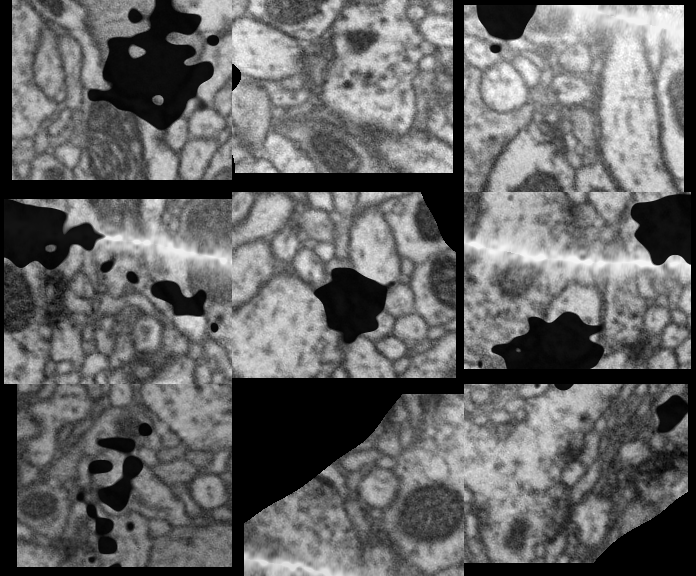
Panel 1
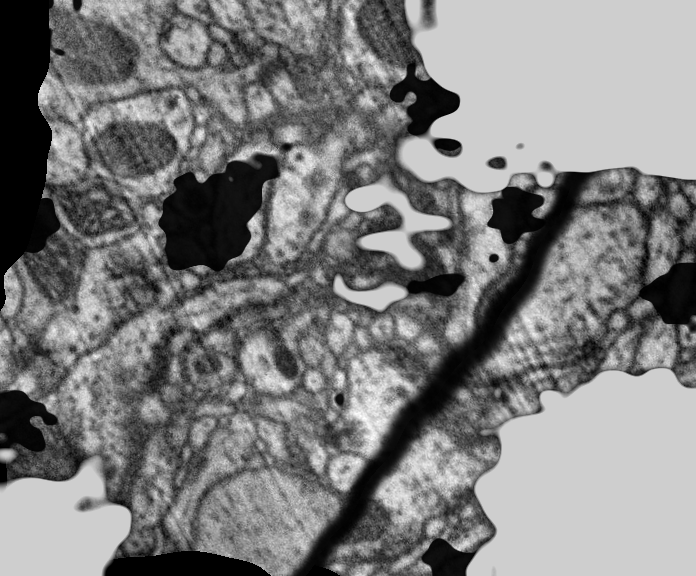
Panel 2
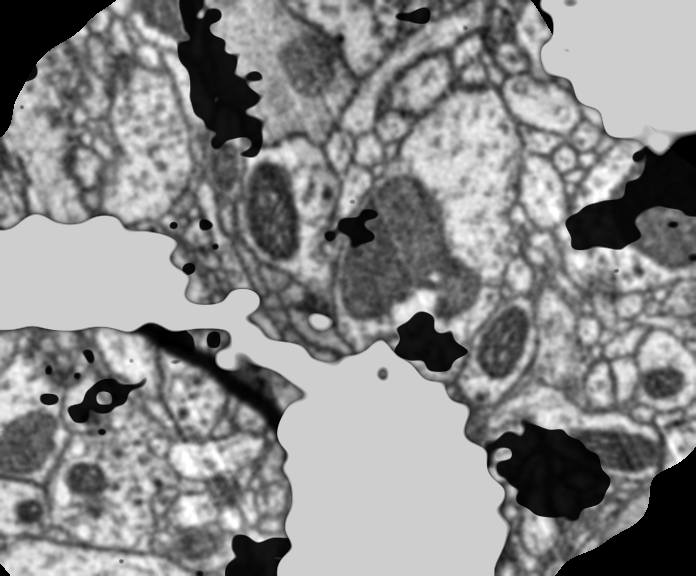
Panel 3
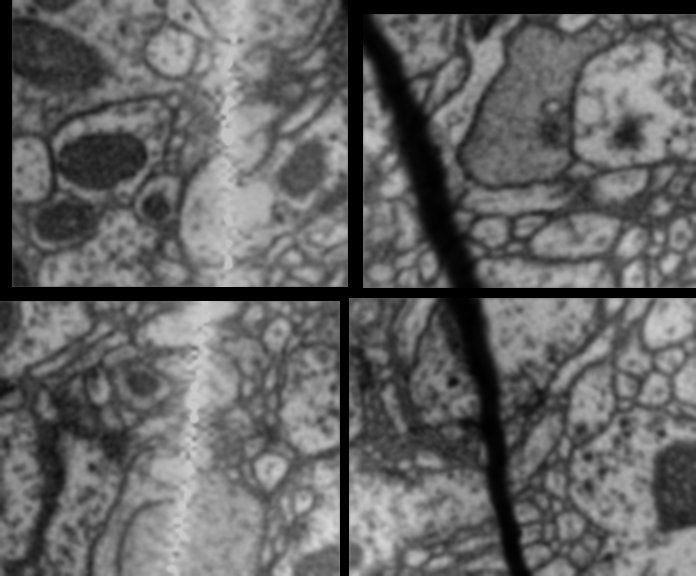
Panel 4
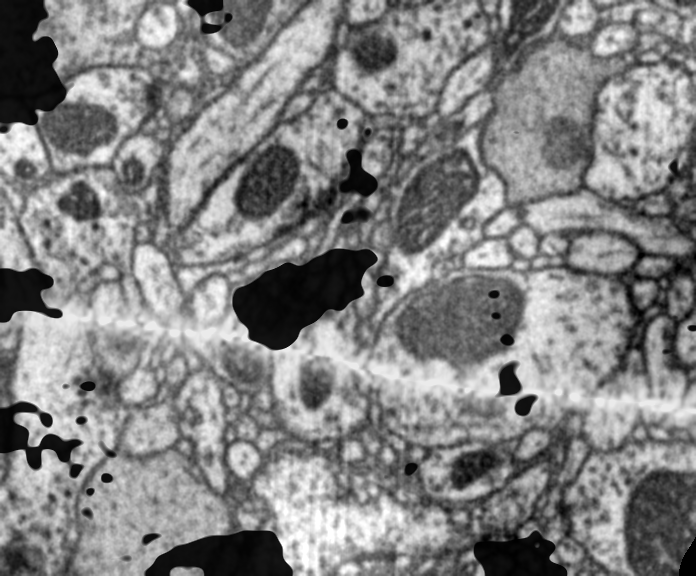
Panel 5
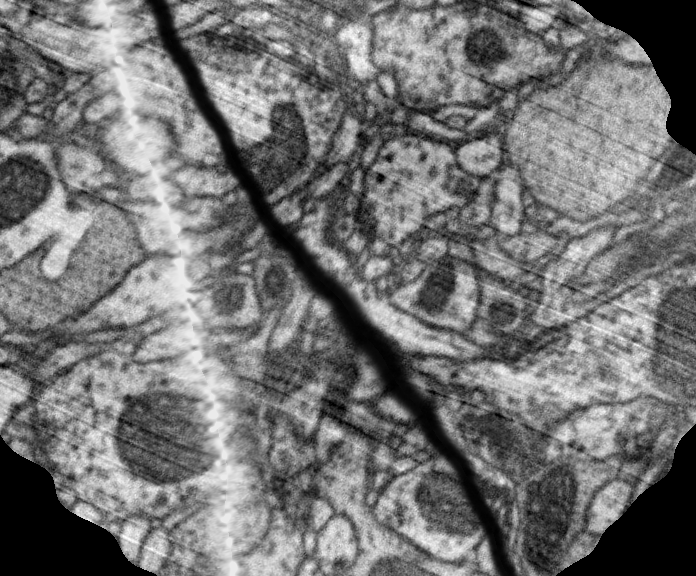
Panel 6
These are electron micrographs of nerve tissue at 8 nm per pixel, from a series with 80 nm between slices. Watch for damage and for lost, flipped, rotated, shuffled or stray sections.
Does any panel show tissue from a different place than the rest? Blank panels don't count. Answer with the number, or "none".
none

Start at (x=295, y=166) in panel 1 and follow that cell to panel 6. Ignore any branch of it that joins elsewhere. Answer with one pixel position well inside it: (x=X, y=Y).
(x=607, y=506)

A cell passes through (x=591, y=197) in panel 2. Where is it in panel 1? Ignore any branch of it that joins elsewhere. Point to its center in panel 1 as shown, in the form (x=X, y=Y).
(x=242, y=273)

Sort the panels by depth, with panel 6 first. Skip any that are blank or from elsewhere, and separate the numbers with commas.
6, 2, 4, 1, 5, 3

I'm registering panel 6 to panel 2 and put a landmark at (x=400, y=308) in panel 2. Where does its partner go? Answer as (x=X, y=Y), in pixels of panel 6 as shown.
(x=321, y=248)

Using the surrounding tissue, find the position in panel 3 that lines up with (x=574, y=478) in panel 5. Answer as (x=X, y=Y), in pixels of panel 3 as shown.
(x=572, y=266)

